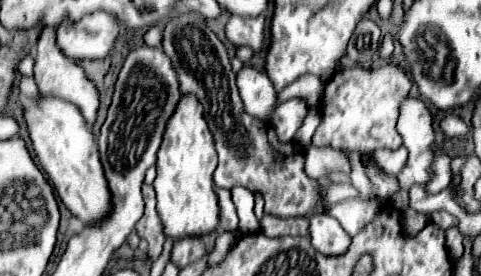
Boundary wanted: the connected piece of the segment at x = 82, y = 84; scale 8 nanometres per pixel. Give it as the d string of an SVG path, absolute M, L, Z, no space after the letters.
M46 28L42 34L40 34L40 40L38 40L38 54L36 54L36 66L34 66L34 80L36 80L36 86L42 94L50 94L50 96L58 96L62 100L68 100L72 104L76 104L82 112L82 116L86 118L88 124L94 124L96 120L96 112L98 112L98 106L100 106L100 100L98 100L98 90L96 86L86 78L84 70L70 58L62 56L62 52L58 50L56 46L56 38L54 38L54 30Z

